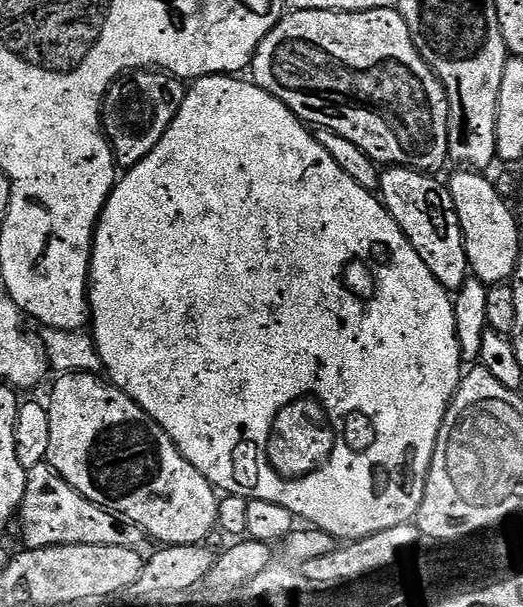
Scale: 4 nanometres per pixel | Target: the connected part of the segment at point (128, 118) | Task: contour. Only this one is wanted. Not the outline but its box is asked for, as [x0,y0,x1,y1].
[101,69,187,168]

